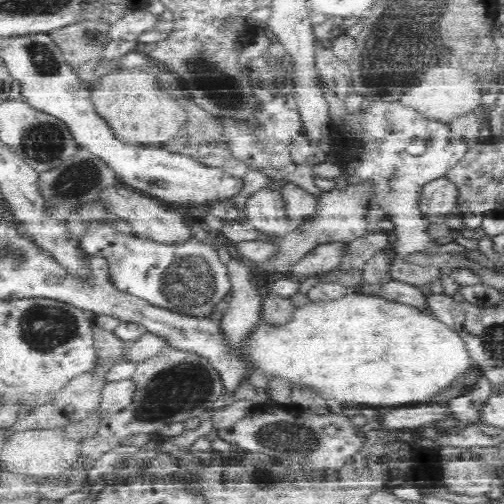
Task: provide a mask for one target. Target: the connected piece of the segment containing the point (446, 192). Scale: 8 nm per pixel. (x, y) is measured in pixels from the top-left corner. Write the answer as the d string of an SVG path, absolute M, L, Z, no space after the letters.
M446 177L435 178L422 186L416 207L428 224L441 224L454 212L461 211L458 216L463 217L459 196L460 190Z

